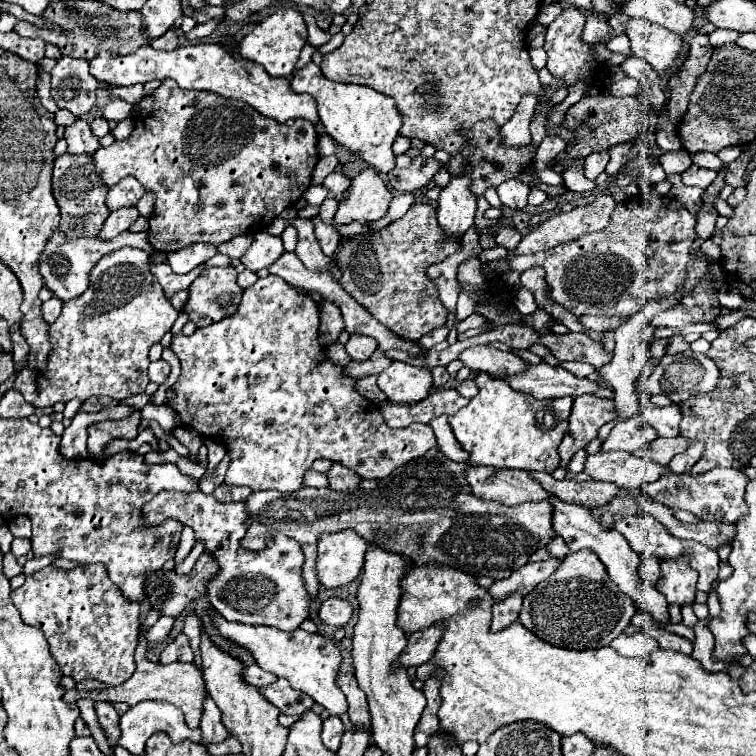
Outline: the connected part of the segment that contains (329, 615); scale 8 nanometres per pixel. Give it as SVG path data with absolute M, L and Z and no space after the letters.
M326 599L320 607L320 619L326 625L334 627L344 627L352 619L352 605L344 599Z

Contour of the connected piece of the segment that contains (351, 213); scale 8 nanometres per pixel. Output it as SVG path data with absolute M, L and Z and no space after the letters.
M366 169L352 179L348 197L338 197L338 209L334 213L334 225L348 225L352 221L370 223L386 215L392 199L390 189L374 169Z

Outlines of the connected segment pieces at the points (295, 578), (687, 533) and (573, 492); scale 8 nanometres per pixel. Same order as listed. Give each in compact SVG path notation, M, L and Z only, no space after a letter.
M160 491L144 503L140 525L156 527L166 519L176 519L184 527L188 525L196 541L204 541L204 551L216 559L220 571L206 583L206 595L224 619L248 625L270 625L280 631L294 631L308 619L312 597L302 579L304 553L300 545L286 535L274 535L260 551L244 549L242 539L248 531L246 501L222 503L202 491Z
M632 495L632 497L640 505L640 509L638 509L640 515L652 515L652 519L658 519L666 527L666 531L670 531L670 535L674 535L678 539L698 541L698 543L704 543L706 547L712 547L712 549L720 549L722 545L734 541L734 525L704 523L704 521L698 521L696 525L682 523L662 503L656 503L656 501L640 497L640 495Z
M532 473L534 479L540 481L540 485L556 495L560 501L564 503L580 503L584 507L600 507L610 503L614 497L620 495L620 489L612 483L604 483L604 481L570 481L570 479L562 479L556 481L550 473Z

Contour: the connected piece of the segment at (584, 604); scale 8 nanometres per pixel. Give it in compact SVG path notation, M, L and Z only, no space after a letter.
M590 549L570 553L558 571L524 597L518 621L542 641L562 649L600 649L630 625L636 607L606 573Z

